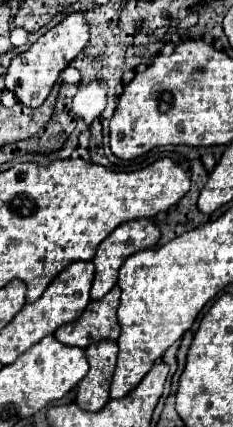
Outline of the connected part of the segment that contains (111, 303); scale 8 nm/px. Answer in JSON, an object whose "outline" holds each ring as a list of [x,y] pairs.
{"outline":[[[115,285],[103,299],[89,301],[83,315],[55,331],[55,337],[63,345],[71,347],[89,347],[95,341],[111,339],[117,341],[119,337],[119,321],[117,321],[117,307],[119,307],[121,289]]]}

